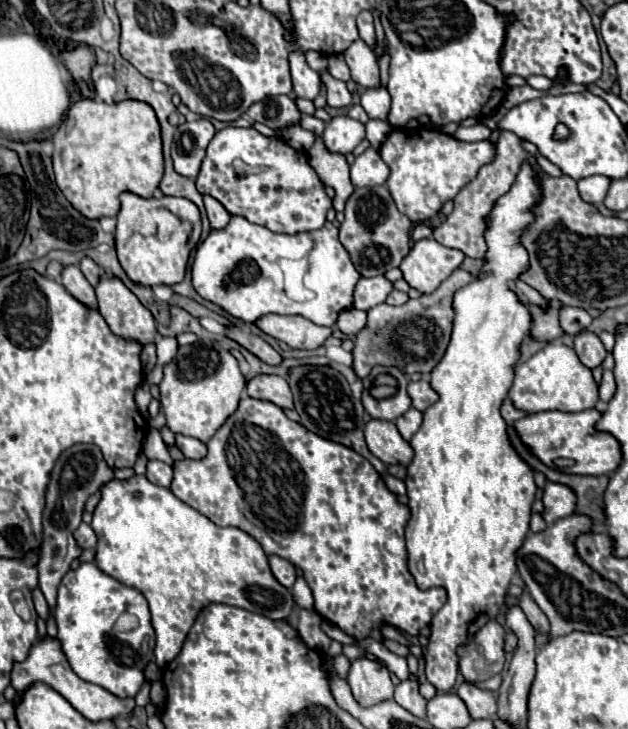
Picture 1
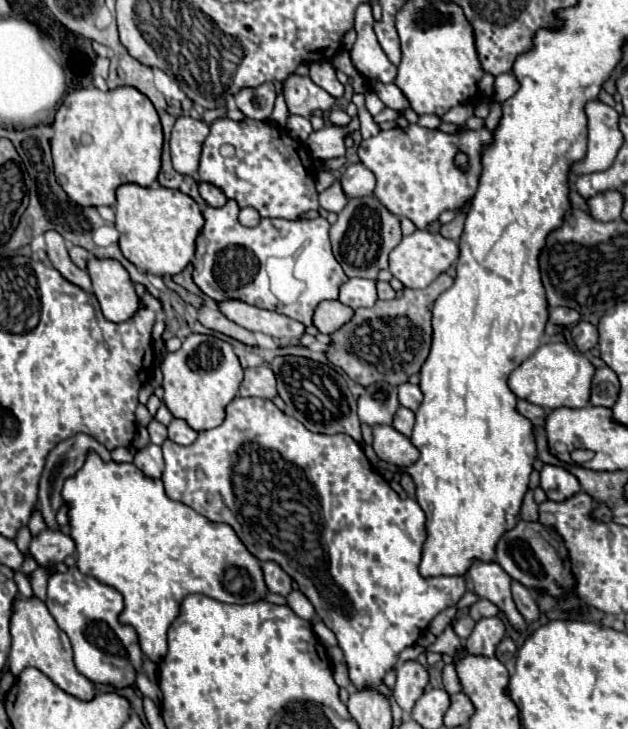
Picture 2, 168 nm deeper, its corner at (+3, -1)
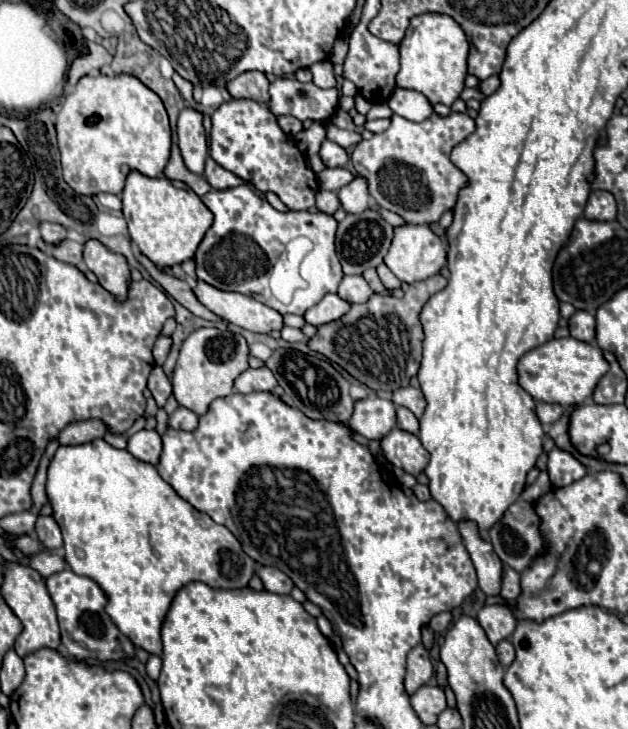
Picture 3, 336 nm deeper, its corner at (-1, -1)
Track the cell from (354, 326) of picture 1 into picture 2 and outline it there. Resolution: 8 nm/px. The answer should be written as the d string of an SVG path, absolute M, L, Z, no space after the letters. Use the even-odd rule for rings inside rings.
M323 300L313 314L313 324L319 332L331 334L339 330L339 326L347 324L351 320L353 310L349 306L343 306L339 300Z

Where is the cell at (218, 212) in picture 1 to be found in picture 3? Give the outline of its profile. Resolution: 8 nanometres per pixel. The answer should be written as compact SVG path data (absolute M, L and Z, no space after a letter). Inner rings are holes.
M207 158L207 162L205 162L205 174L203 176L207 178L207 182L211 184L213 190L229 190L231 186L241 186L243 184L241 178L237 178L235 174L217 166L211 158Z

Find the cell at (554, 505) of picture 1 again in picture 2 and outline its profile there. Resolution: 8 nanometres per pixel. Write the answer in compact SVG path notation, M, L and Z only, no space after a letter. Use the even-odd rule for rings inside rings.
M545 464L541 470L541 488L545 490L547 498L555 502L561 502L581 492L579 480L569 470L561 466L551 466L551 464Z

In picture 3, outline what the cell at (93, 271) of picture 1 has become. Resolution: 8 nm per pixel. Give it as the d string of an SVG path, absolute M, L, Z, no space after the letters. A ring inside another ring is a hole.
M63 240L59 246L51 246L51 252L57 260L79 266L83 262L83 244L73 240Z

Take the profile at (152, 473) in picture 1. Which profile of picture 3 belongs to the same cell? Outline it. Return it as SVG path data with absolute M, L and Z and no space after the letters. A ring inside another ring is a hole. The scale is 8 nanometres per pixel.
M141 430L129 438L127 450L147 464L157 464L161 454L161 436L155 430Z

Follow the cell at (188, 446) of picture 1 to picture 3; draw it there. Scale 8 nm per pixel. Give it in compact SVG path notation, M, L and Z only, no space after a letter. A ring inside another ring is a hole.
M177 408L171 416L169 416L169 426L175 428L175 430L185 430L185 432L191 432L195 430L195 426L199 424L199 418L197 414L193 414L191 410L187 408Z

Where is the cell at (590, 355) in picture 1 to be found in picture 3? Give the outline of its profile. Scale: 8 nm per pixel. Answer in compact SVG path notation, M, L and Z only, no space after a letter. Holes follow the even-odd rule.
M579 310L575 312L575 316L571 316L569 320L569 332L573 338L581 340L581 342L595 342L595 316Z

